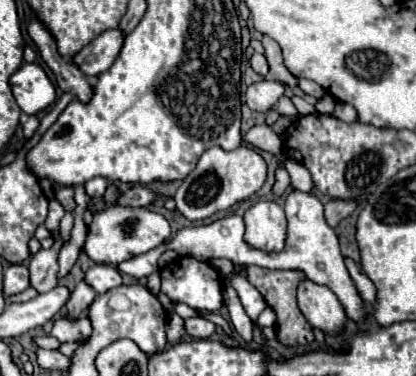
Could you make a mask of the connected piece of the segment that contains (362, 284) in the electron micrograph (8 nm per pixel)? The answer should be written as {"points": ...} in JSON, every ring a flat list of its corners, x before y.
{"points":[[344,257,344,263,363,300,371,305,375,305,377,302,377,291,372,281,362,272,361,267,352,259]]}

